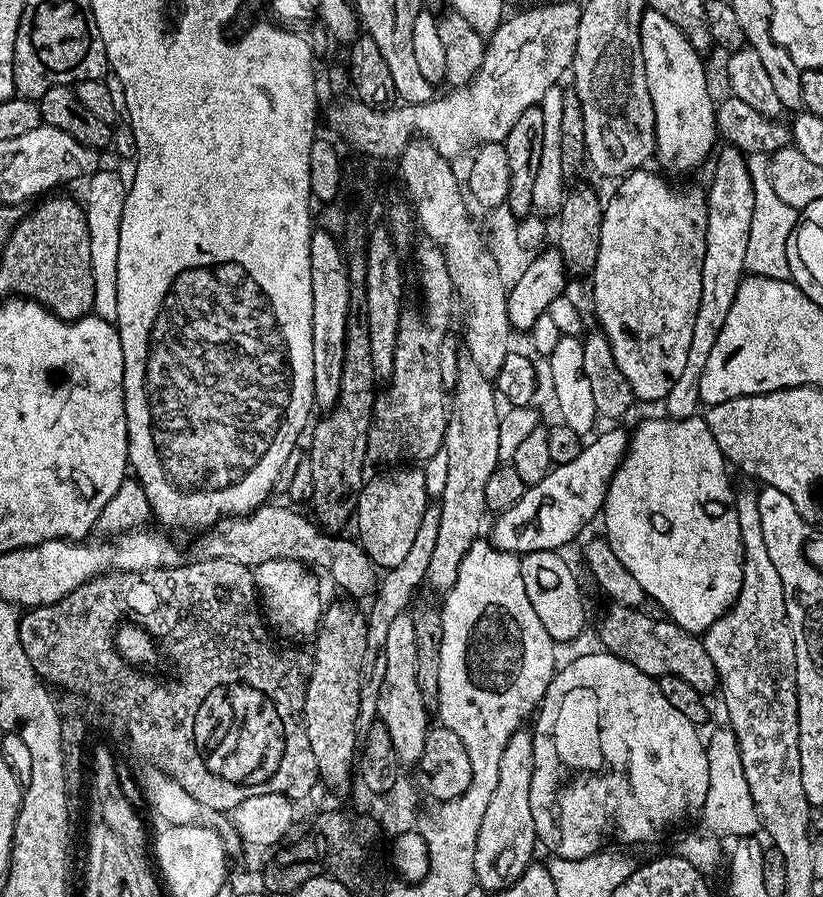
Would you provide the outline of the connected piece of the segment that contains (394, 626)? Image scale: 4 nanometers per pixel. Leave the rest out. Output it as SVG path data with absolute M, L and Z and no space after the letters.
M408 612L398 614L390 622L382 649L386 674L380 687L380 699L376 701L378 720L385 724L393 743L394 754L401 765L415 766L420 760L422 746L430 727L430 711L423 705L415 672L414 622Z

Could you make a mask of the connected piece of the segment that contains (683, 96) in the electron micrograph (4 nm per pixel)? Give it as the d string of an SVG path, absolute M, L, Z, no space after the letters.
M648 10L645 11L644 17L640 20L640 41L642 42L642 62L646 66L646 86L650 90L650 102L654 102L654 122L656 123L656 151L654 153L655 159L660 159L659 167L661 169L669 168L672 172L688 172L691 168L696 168L704 159L711 157L714 152L712 143L718 140L718 133L716 130L716 104L712 96L708 93L708 76L704 73L704 64L701 53L696 52L694 46L687 41L683 36L682 30L678 26L674 26L674 22L670 22L670 18L662 18L662 14Z

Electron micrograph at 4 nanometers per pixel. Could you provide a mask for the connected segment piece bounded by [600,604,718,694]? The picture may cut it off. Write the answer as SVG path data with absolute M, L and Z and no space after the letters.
M612 604L600 620L600 640L610 655L630 662L630 666L642 670L642 674L653 678L677 676L682 682L690 682L701 694L708 694L711 688L717 687L716 667L710 654L706 654L703 639L669 619L650 618L640 608Z

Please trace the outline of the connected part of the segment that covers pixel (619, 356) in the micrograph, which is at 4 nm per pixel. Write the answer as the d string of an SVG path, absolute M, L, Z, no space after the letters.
M647 167L629 172L619 181L616 193L607 197L604 204L604 217L600 231L600 245L596 267L590 273L592 280L592 304L596 307L596 316L600 319L599 327L605 338L610 342L610 350L614 350L614 362L618 370L630 382L630 390L637 401L656 400L663 401L670 394L674 382L678 382L682 369L686 367L686 354L690 351L690 337L694 334L694 318L698 314L698 298L702 298L702 258L706 258L706 218L708 217L708 198L703 187L700 188L671 188L662 177L661 173L648 172Z

